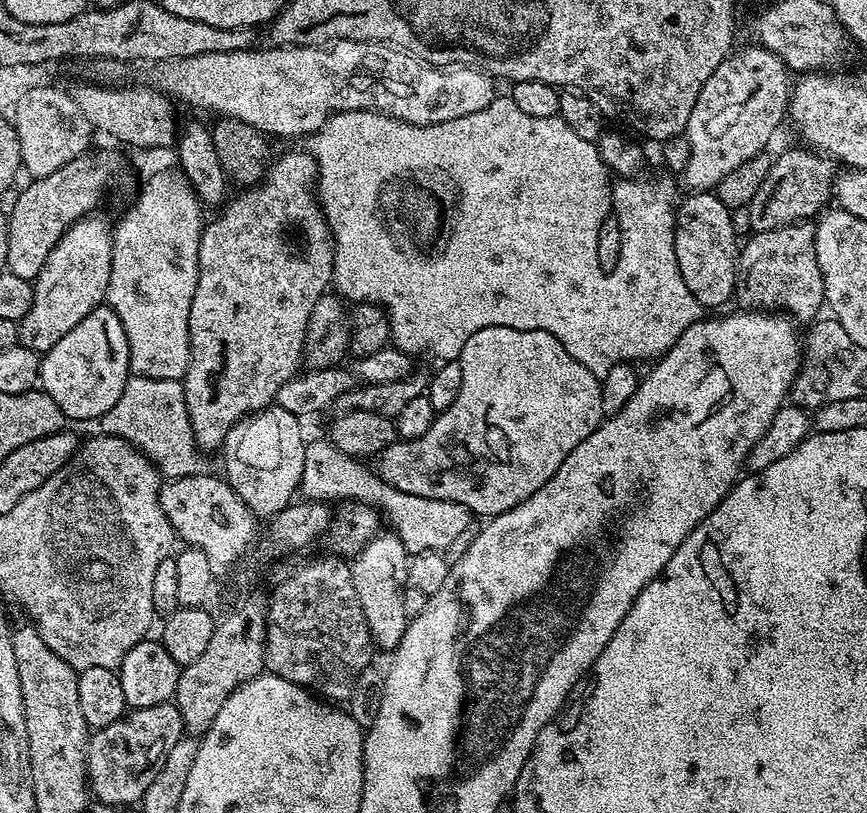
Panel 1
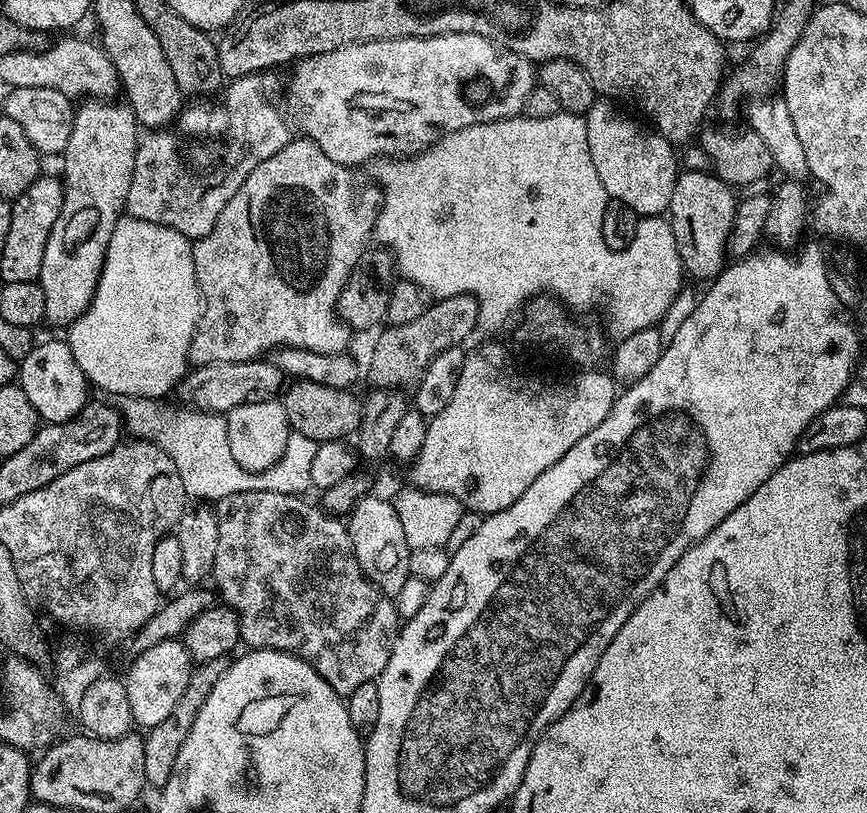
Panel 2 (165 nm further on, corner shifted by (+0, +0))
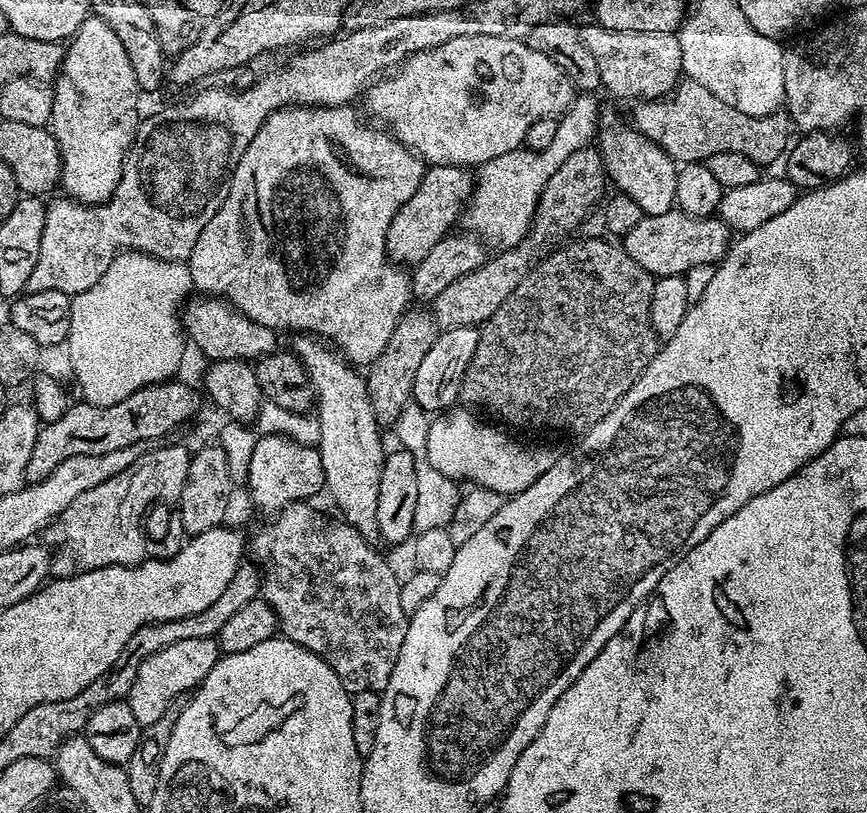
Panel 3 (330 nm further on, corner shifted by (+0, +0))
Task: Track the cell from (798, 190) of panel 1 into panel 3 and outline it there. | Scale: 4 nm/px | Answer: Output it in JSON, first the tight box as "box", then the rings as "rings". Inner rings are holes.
{"box":[622,210,734,278],"rings":[[[679,210],[653,216],[643,215],[629,233],[622,237],[622,247],[642,270],[654,278],[684,276],[691,268],[715,266],[724,259],[734,240],[734,232],[715,215],[688,216]]]}

